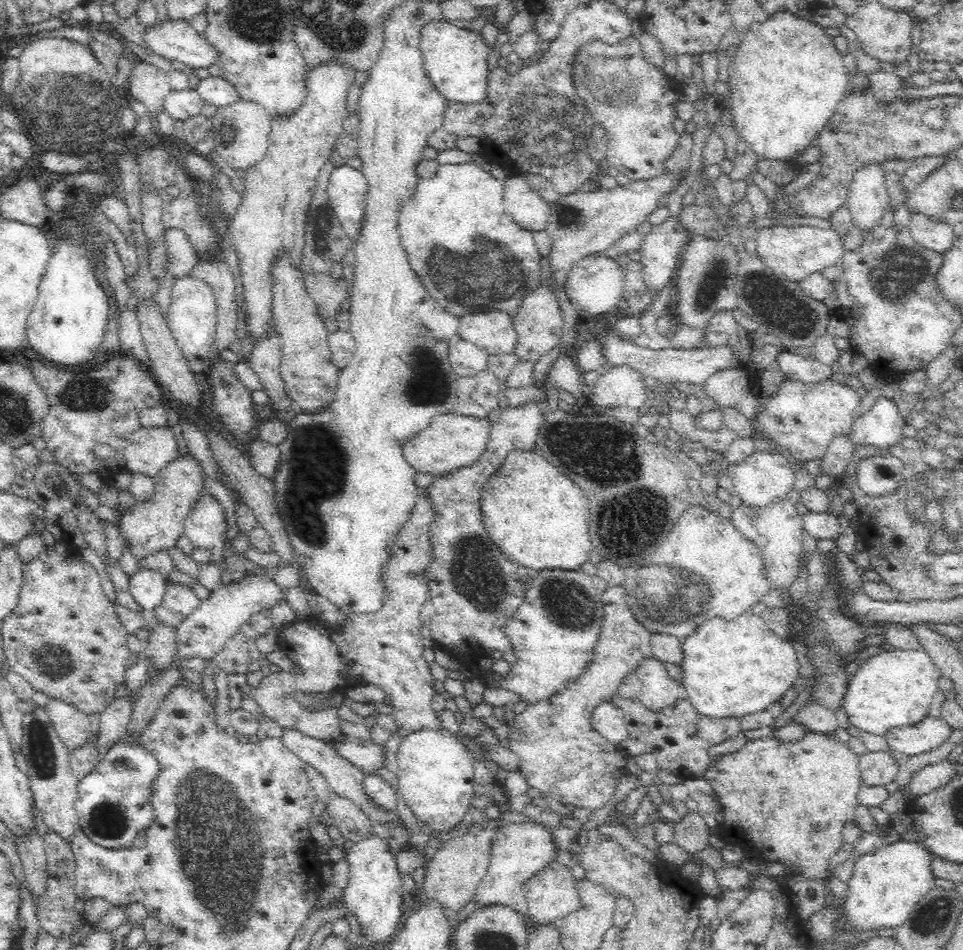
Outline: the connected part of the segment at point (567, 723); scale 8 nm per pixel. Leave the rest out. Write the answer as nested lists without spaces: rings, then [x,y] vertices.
[[[628,584],[608,587],[603,593],[603,621],[594,658],[578,684],[527,706],[509,727],[510,749],[519,760],[520,774],[531,793],[547,794],[560,804],[602,810],[614,798],[619,779],[625,774],[626,751],[612,745],[591,729],[589,716],[596,705],[613,701],[623,676],[634,672],[644,660],[654,658],[649,630],[633,612]]]

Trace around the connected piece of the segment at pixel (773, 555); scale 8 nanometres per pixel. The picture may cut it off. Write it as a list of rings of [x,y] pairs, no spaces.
[[[790,498],[777,499],[766,507],[749,506],[743,503],[734,508],[734,516],[732,516],[732,525],[736,530],[745,538],[760,545],[766,559],[768,577],[772,579],[773,586],[780,590],[788,589],[796,582],[801,561],[800,553],[803,552],[805,531],[796,505]]]

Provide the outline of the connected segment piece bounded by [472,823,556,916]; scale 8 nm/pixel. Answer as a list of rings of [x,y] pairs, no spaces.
[[[511,824],[500,828],[492,838],[491,859],[487,873],[473,892],[477,910],[490,906],[503,906],[528,915],[528,901],[523,893],[526,881],[550,859],[556,857],[554,839],[550,831],[536,824]]]

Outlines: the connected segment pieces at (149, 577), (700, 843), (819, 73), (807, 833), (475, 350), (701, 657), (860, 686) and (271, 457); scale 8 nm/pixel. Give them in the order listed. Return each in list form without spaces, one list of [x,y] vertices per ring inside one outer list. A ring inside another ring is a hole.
[[[141,568],[129,580],[129,592],[134,603],[149,615],[154,615],[163,602],[168,581],[158,571]]]
[[[688,813],[681,817],[680,822],[673,824],[673,842],[678,844],[684,852],[694,854],[704,850],[709,845],[709,833],[705,820],[698,813]]]
[[[779,13],[769,18],[763,24],[754,24],[746,35],[737,48],[736,55],[732,62],[728,65],[729,75],[726,83],[729,86],[727,98],[730,102],[732,130],[736,132],[741,142],[745,142],[747,151],[754,151],[754,154],[756,154],[760,160],[779,160],[780,162],[789,164],[797,163],[801,159],[800,154],[806,152],[806,150],[813,145],[815,138],[818,134],[822,133],[827,123],[833,118],[832,116],[834,116],[840,101],[846,97],[845,91],[846,86],[848,86],[849,76],[843,64],[843,57],[840,52],[835,49],[833,38],[826,35],[824,29],[808,21],[798,19],[788,13]]]
[[[804,731],[798,742],[781,742],[776,741],[775,737],[766,737],[755,741],[748,741],[740,750],[735,753],[726,754],[722,756],[715,766],[707,768],[702,776],[710,783],[710,786],[716,795],[722,801],[724,807],[724,825],[717,833],[723,837],[727,845],[734,845],[740,847],[746,854],[758,856],[763,854],[765,860],[774,860],[781,862],[784,866],[792,868],[800,868],[802,875],[811,879],[818,879],[823,881],[830,875],[828,872],[828,860],[836,854],[836,852],[843,845],[843,836],[841,832],[845,827],[847,821],[854,818],[854,808],[857,806],[857,794],[863,785],[861,782],[861,772],[859,769],[860,754],[856,754],[852,750],[852,746],[847,742],[840,742],[834,738],[834,734]]]
[[[458,333],[450,340],[449,353],[452,368],[460,377],[475,375],[486,369],[490,355],[485,348],[468,342]]]
[[[754,614],[738,620],[714,616],[681,639],[681,685],[687,701],[707,718],[744,716],[780,700],[798,678],[799,664],[790,641],[784,644]]]
[[[924,649],[882,650],[874,656],[868,656],[856,669],[847,684],[847,690],[842,698],[845,714],[852,730],[880,734],[889,728],[900,725],[911,725],[922,720],[930,712],[930,704],[934,695],[939,692],[938,680],[941,672],[938,665]]]
[[[254,440],[244,453],[251,466],[264,478],[273,481],[282,461],[280,447]]]

